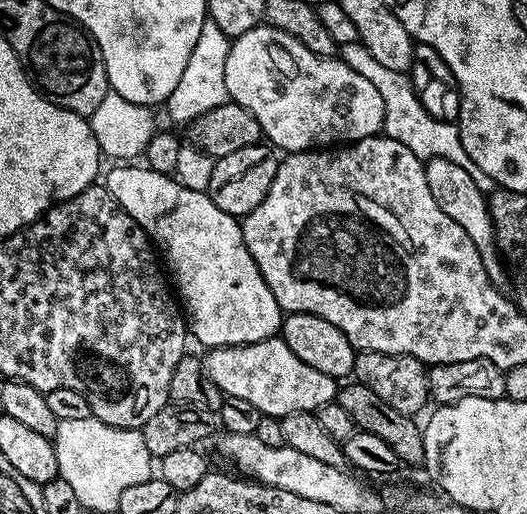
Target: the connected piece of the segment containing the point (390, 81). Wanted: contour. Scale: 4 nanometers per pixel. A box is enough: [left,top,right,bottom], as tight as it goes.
[338,42,496,193]

